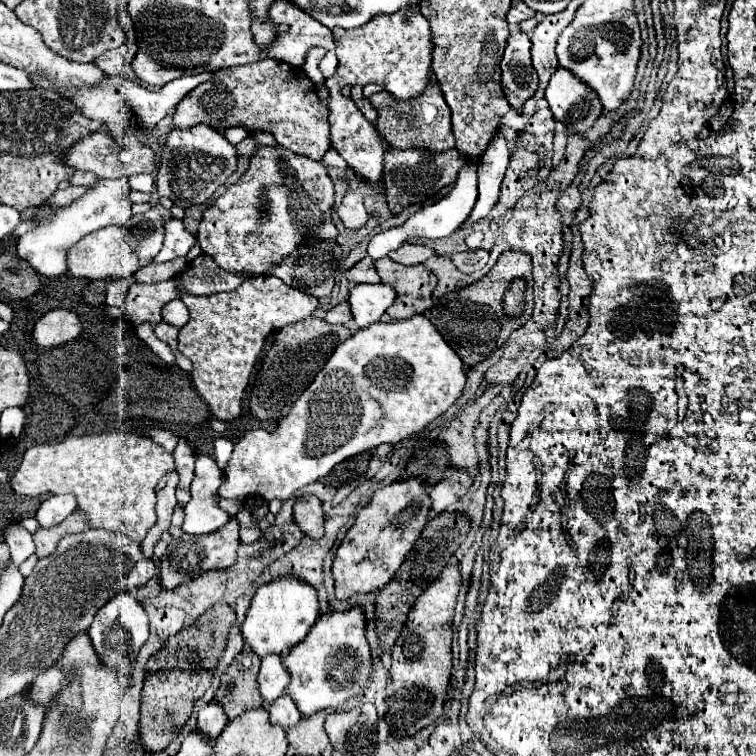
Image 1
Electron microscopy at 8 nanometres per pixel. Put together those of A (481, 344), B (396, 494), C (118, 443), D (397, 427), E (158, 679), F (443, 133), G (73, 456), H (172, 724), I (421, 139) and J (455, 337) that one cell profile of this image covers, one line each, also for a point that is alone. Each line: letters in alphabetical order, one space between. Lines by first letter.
A J
B
C G
D
E H
F I

